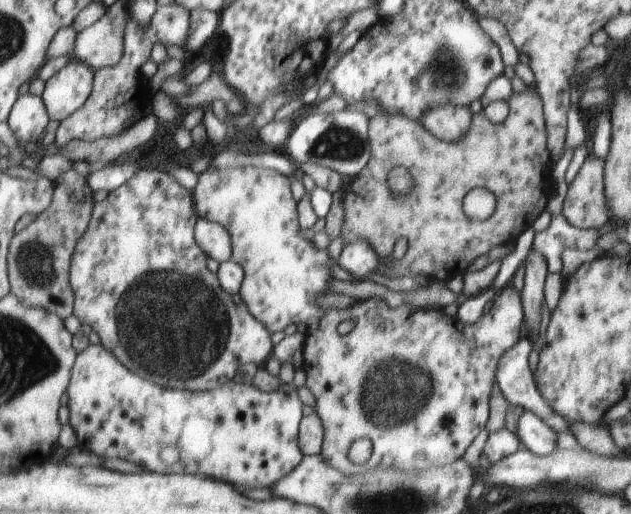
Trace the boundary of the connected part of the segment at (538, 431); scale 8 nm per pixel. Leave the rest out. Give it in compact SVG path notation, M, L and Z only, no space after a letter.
M523 410L517 420L517 430L522 447L531 451L531 454L548 456L557 448L556 432L530 410Z

